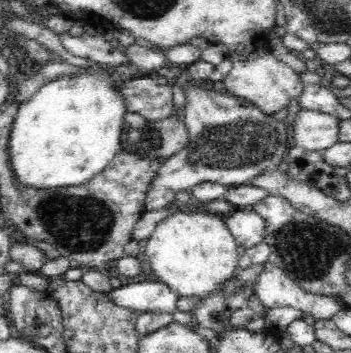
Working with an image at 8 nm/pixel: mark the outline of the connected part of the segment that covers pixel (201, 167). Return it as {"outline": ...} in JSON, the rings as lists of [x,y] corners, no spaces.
{"outline":[[[184,86],[186,103],[183,121],[188,129],[188,144],[174,154],[170,159],[162,160],[161,169],[157,172],[153,184],[145,198],[145,210],[160,210],[173,202],[180,191],[190,191],[193,186],[201,182],[217,182],[226,187],[238,184],[248,184],[256,180],[262,173],[276,170],[288,154],[288,126],[284,121],[274,119],[272,115],[258,108],[253,102],[233,96],[228,93],[206,90],[202,87]]]}

